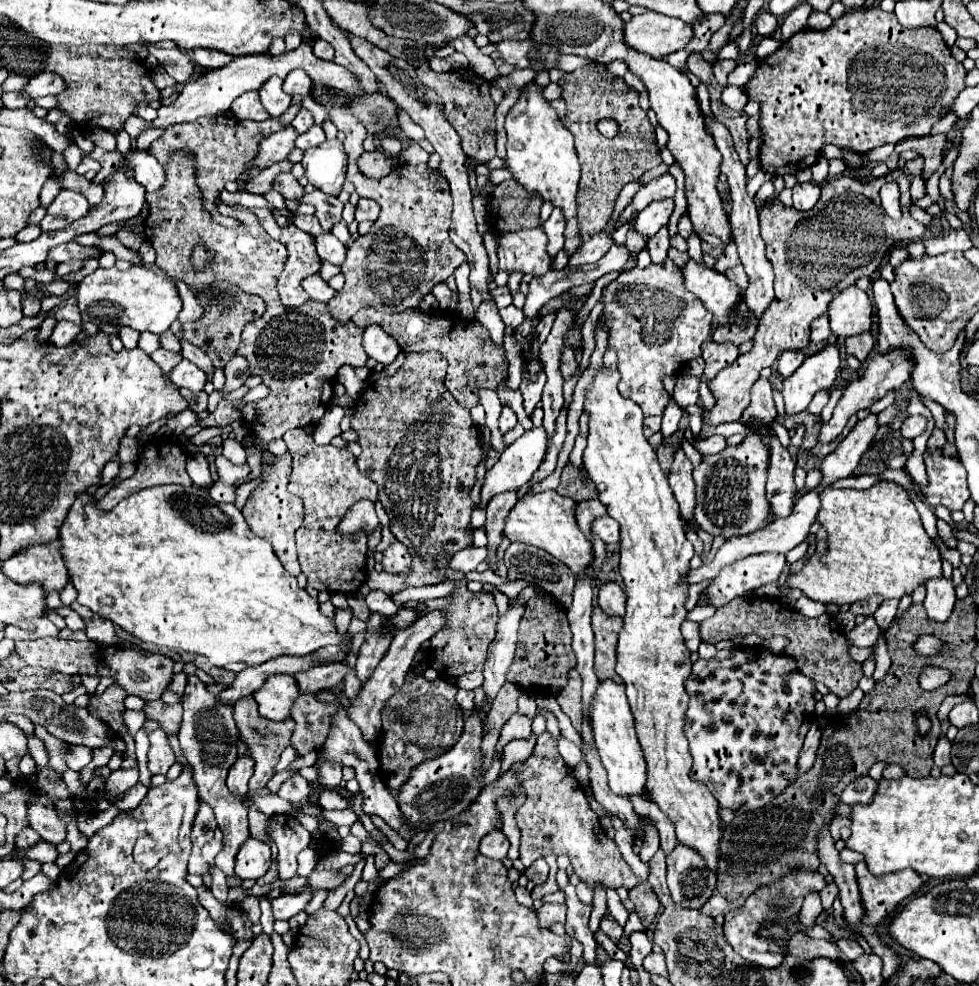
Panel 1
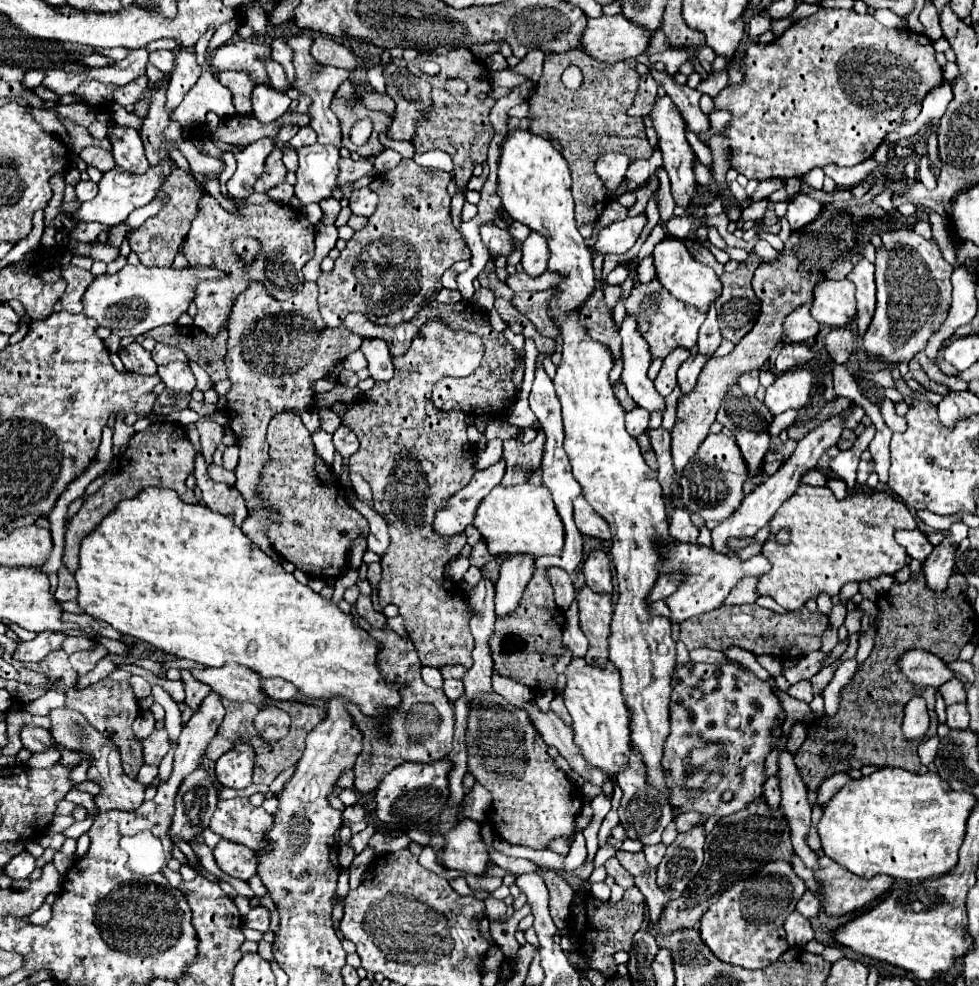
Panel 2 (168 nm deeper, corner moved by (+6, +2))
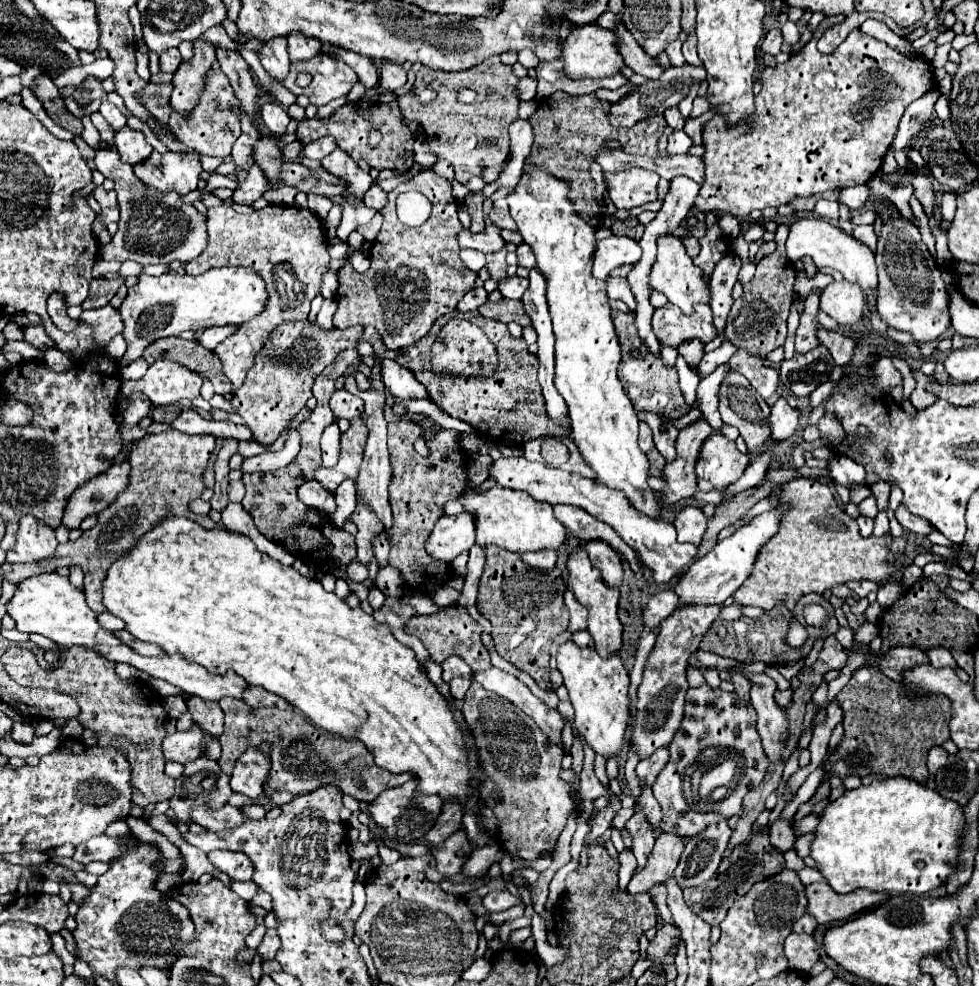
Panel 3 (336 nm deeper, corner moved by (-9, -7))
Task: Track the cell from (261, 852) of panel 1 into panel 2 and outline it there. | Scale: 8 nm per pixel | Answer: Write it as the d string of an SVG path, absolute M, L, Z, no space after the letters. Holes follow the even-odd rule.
M221 840L217 848L213 850L217 866L227 872L233 878L249 880L251 876L257 874L257 858L255 852L249 850L247 846L241 846L237 842Z

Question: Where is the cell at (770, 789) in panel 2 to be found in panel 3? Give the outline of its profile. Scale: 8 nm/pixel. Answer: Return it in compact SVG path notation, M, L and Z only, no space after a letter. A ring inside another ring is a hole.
M778 819L778 821L770 827L770 843L772 843L774 849L786 853L788 849L792 849L794 841L796 841L796 837L794 837L794 833L792 833L788 821Z

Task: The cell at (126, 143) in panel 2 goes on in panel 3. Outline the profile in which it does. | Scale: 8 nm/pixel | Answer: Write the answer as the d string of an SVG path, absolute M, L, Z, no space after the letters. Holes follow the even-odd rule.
M128 125L116 131L114 143L116 143L116 151L120 153L120 159L130 165L140 163L140 159L146 159L152 153L152 147L146 143L144 133L134 131Z

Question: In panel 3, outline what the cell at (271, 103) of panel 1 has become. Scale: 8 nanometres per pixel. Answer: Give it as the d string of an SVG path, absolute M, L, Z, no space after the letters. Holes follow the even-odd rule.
M270 101L270 103L266 103L266 105L262 107L262 121L264 121L264 125L268 127L270 133L282 135L282 133L286 131L288 123L290 123L290 117L288 117L288 113L284 111L282 105Z

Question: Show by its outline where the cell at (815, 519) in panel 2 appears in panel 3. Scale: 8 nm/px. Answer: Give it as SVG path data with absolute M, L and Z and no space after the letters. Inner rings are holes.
M804 477L792 479L780 485L778 503L790 505L790 509L782 515L778 533L762 545L750 577L732 595L736 603L770 609L782 599L788 609L794 609L796 601L806 593L824 593L852 579L884 583L900 571L904 557L894 559L890 553L892 535L860 537L856 521L838 507L826 483Z

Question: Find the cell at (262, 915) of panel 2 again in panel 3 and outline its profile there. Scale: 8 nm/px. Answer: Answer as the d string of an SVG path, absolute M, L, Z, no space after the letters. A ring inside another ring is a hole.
M268 929L262 943L256 949L256 955L260 955L262 961L272 961L276 957L276 951L280 947L280 939L276 939L276 931Z

